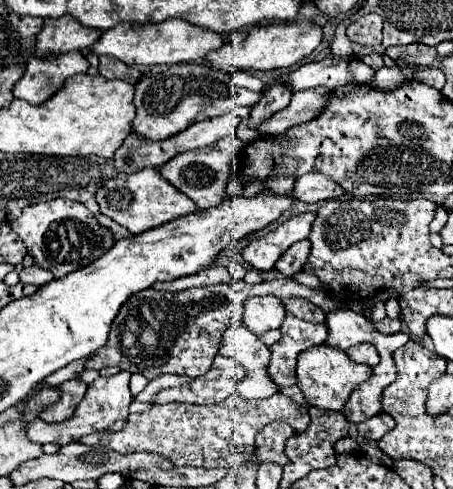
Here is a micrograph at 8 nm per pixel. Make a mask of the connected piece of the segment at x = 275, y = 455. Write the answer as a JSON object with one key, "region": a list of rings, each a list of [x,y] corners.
{"region":[[[271,422],[257,434],[259,464],[261,462],[277,462],[277,464],[285,466],[289,462],[285,458],[285,452],[283,452],[287,432],[293,432],[293,430],[289,430],[287,422]]]}

